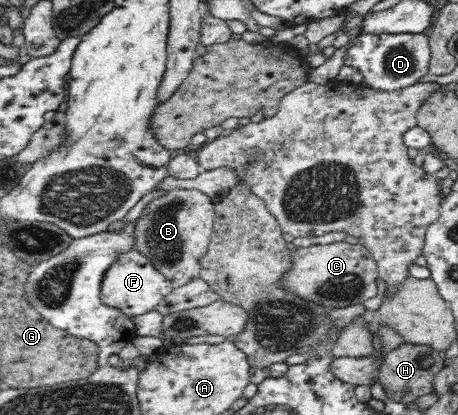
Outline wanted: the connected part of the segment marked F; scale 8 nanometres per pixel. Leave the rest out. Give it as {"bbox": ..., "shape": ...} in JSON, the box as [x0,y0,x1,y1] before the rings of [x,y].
{"bbox":[101,250,174,318],"shape":[[[137,250],[123,255],[105,273],[105,279],[101,285],[101,299],[106,307],[121,310],[123,314],[133,318],[155,310],[161,300],[174,288],[172,281],[163,277],[162,273],[153,267],[151,261]]]}

